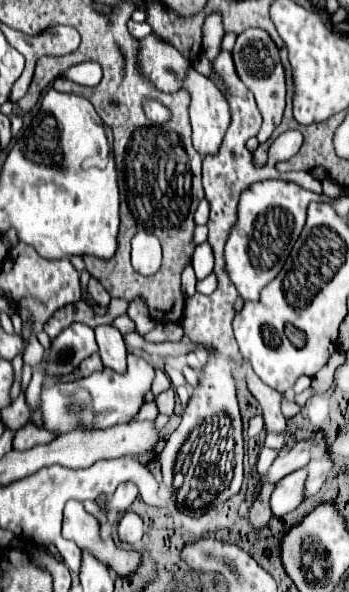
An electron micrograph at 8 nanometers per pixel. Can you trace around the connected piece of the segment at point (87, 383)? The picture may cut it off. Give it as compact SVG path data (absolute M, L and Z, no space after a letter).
M129 355L127 361L129 367L125 375L119 375L111 369L103 369L69 385L43 387L41 411L45 429L67 433L71 429L105 429L111 425L129 423L143 405L143 395L151 389L155 369L137 355Z

